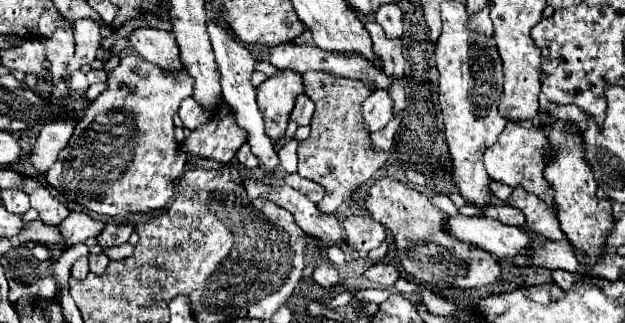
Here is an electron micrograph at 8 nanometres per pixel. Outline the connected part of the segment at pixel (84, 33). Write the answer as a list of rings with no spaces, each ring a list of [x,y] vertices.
[[[78,19],[74,27],[74,39],[76,39],[76,55],[70,61],[70,73],[80,69],[84,63],[92,63],[98,57],[100,49],[100,21],[96,19]]]

